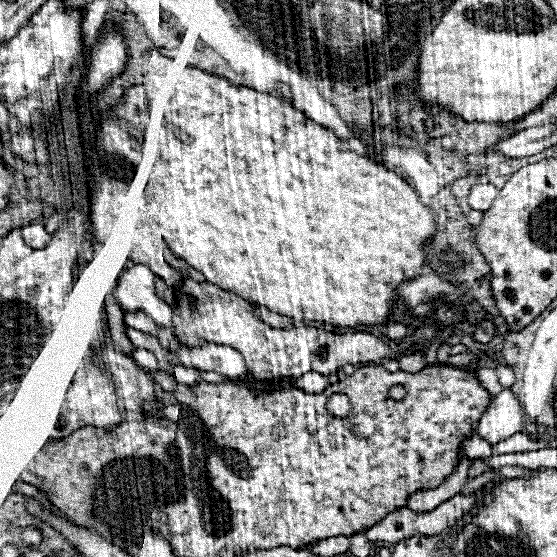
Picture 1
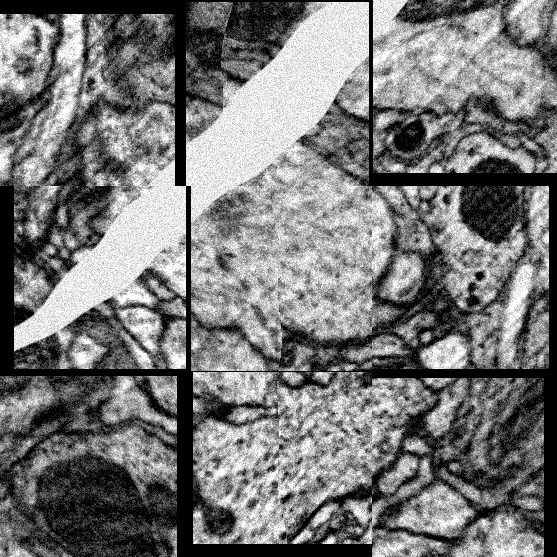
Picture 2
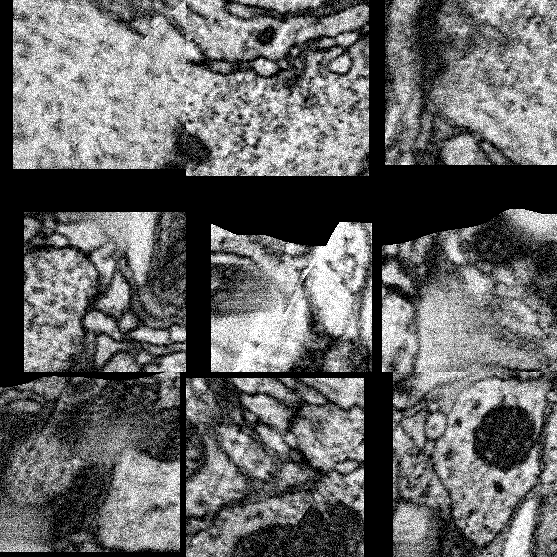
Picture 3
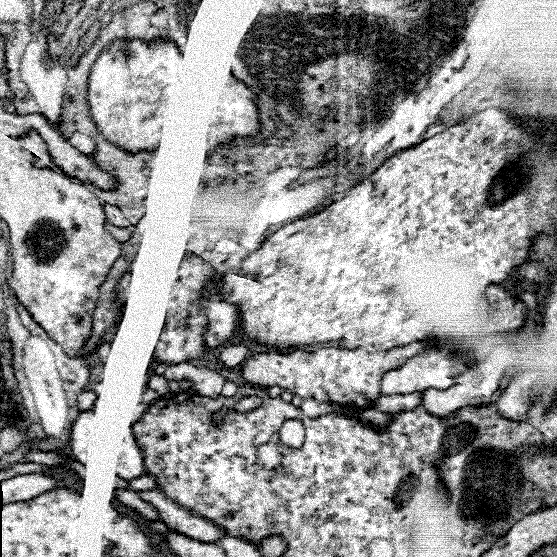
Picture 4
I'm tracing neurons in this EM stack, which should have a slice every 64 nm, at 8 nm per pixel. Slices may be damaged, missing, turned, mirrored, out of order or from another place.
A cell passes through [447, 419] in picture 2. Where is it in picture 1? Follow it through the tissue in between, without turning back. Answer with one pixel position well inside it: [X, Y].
[489, 378]

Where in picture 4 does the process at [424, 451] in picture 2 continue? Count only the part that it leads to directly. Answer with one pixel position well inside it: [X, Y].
[146, 483]

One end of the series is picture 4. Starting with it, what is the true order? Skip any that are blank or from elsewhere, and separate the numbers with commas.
4, 1, 3, 2

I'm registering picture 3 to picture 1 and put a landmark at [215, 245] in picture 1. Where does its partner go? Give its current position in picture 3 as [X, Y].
[543, 145]

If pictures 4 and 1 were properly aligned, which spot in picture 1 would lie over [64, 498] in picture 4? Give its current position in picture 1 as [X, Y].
[530, 471]

